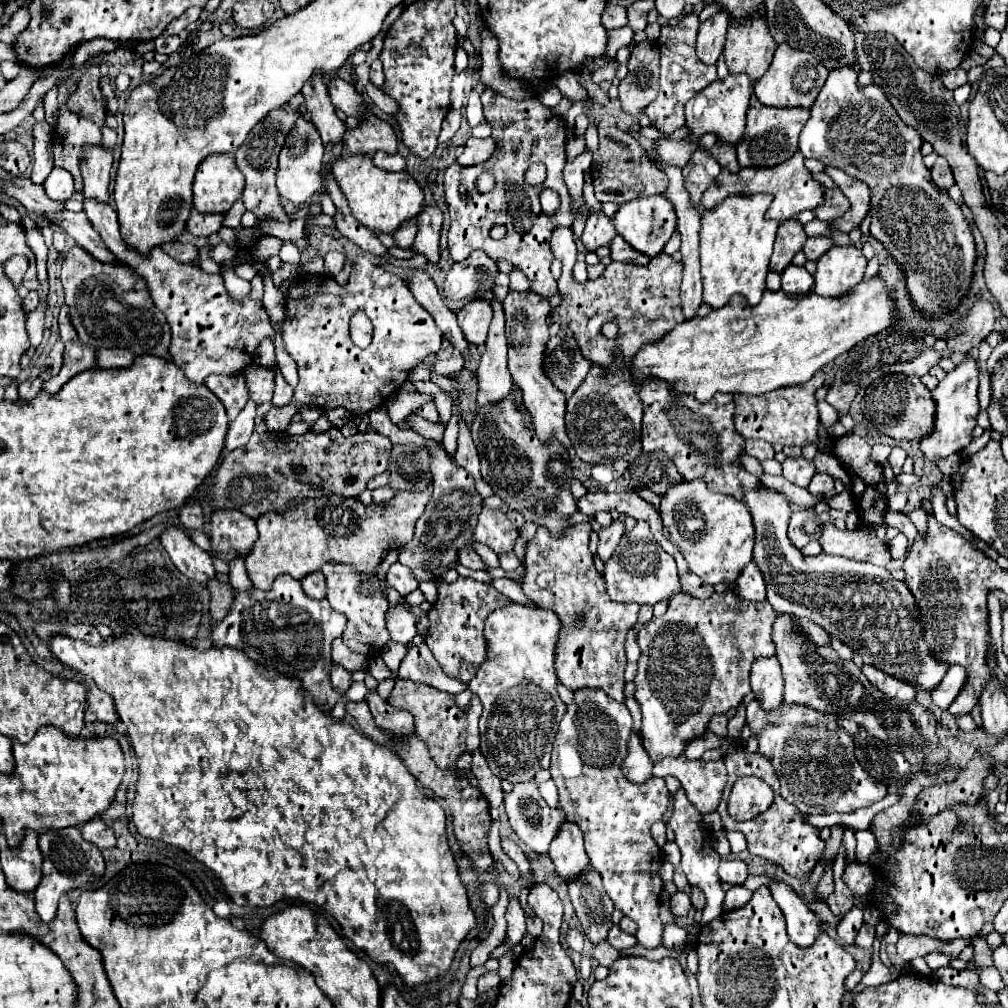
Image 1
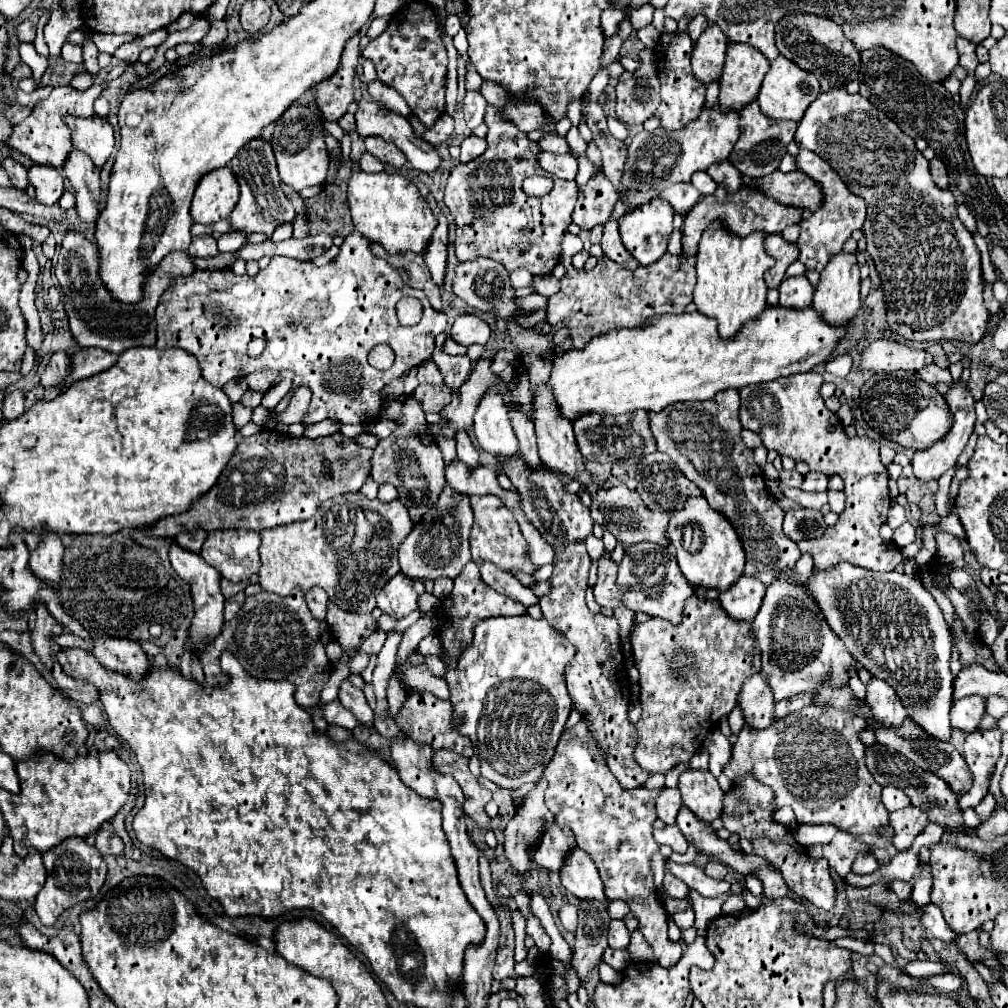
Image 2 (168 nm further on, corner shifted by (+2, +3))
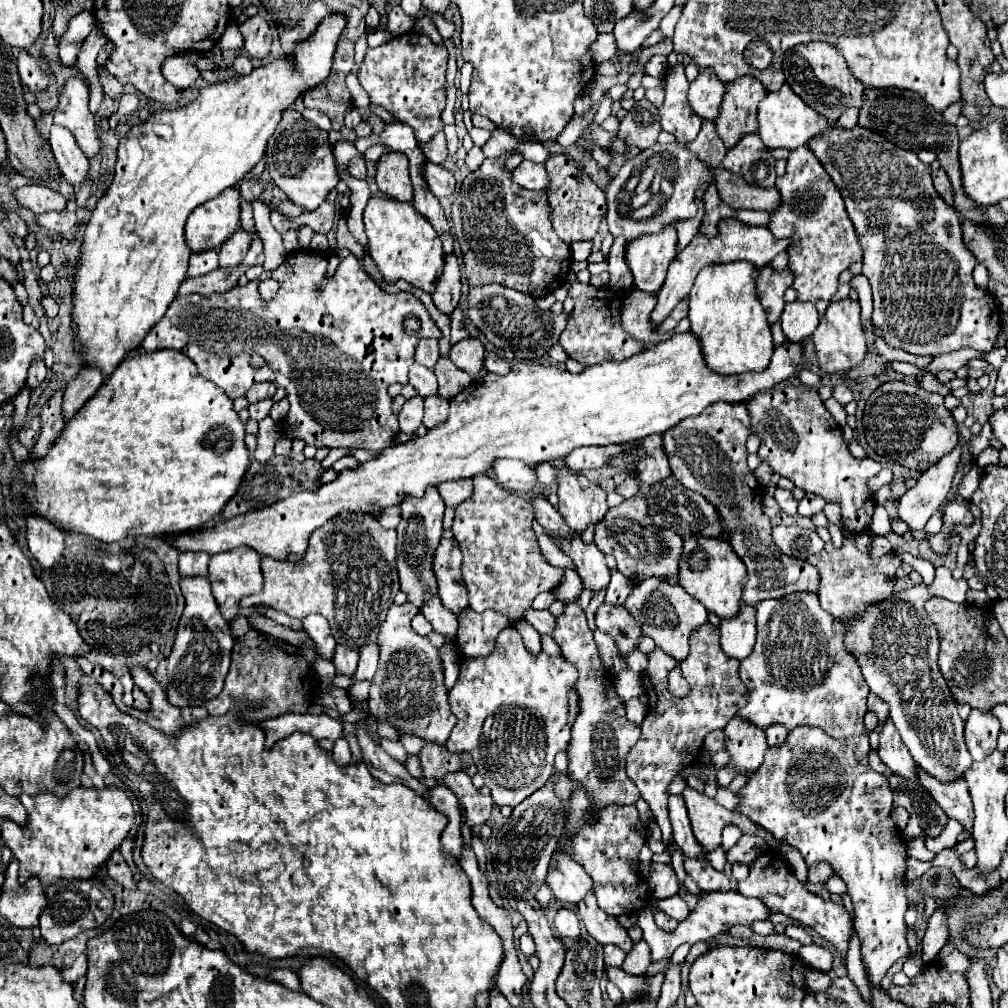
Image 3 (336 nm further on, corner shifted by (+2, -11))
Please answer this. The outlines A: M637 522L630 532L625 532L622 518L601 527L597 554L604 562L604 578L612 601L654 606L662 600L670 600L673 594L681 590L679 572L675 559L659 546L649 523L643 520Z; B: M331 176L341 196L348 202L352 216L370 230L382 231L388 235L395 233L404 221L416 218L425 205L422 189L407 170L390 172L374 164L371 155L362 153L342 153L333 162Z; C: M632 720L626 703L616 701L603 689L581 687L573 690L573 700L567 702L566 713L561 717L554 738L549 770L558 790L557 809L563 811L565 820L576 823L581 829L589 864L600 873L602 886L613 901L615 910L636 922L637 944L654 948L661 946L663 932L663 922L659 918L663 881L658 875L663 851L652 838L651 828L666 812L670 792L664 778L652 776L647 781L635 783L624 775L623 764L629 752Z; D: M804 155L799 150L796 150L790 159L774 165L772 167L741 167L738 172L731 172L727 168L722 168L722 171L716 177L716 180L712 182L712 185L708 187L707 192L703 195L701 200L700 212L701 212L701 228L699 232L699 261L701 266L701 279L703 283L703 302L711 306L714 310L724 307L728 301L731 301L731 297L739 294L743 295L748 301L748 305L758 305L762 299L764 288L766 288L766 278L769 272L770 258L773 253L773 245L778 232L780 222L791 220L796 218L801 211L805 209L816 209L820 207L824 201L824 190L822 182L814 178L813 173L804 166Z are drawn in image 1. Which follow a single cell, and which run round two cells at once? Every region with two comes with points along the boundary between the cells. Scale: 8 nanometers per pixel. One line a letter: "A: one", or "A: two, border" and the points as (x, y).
A: two, border (625, 532), (621, 535), (611, 555), (603, 561)
B: one
C: one
D: two, border (701, 212), (734, 193), (768, 192), (772, 199), (765, 215), (779, 222)

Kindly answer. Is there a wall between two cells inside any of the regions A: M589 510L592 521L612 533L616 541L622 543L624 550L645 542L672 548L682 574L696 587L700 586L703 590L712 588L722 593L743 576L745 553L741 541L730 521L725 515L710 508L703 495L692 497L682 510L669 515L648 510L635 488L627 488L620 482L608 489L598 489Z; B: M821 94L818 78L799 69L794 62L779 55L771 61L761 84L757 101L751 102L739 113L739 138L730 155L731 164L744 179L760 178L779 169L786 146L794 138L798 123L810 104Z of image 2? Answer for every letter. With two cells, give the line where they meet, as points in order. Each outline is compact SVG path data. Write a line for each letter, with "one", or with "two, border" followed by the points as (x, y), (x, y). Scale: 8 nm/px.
A: two, border (669, 515), (666, 535), (670, 546)
B: two, border (757, 101), (759, 109), (771, 120), (793, 120), (797, 123)

